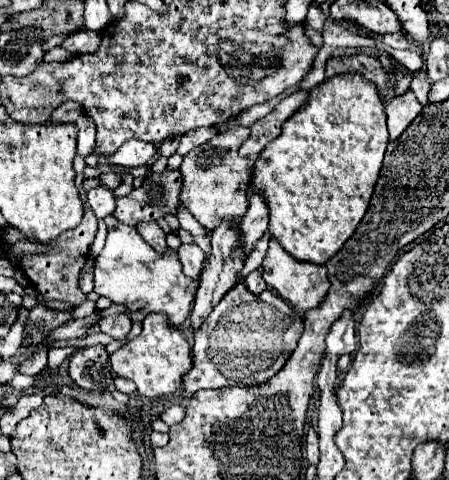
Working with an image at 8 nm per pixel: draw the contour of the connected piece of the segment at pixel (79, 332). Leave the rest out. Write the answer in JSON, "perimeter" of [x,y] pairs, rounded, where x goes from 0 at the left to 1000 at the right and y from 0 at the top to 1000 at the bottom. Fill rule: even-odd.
{"perimeter":[[[209,646],[196,663],[156,667],[156,671],[147,671],[147,675],[129,679],[129,683],[116,692],[111,704],[107,704],[107,713],[116,713],[116,708],[138,708],[138,704],[187,704],[187,700],[200,696],[205,679],[209,679],[218,667],[223,667],[223,646]]]}

